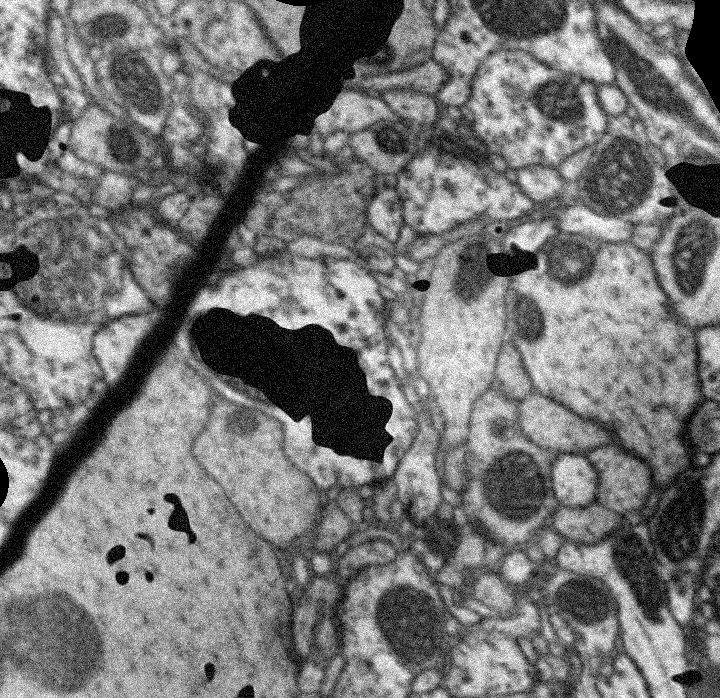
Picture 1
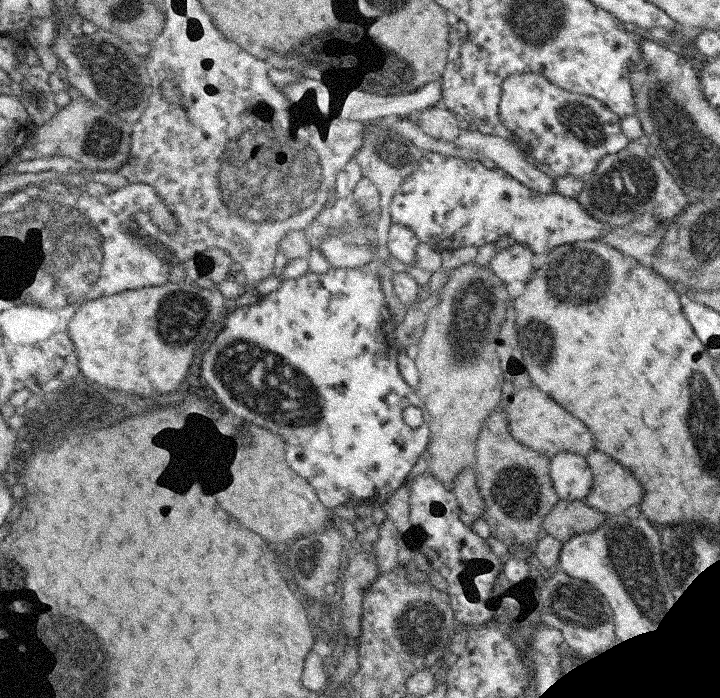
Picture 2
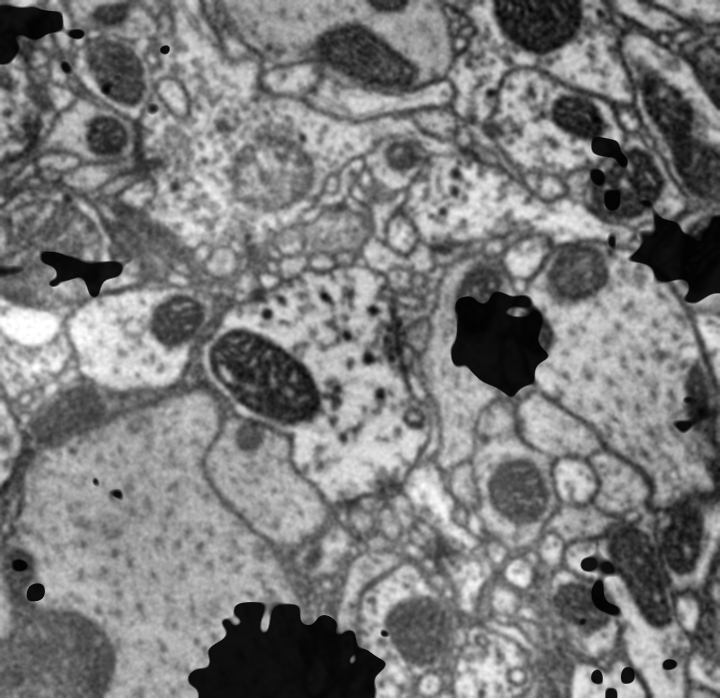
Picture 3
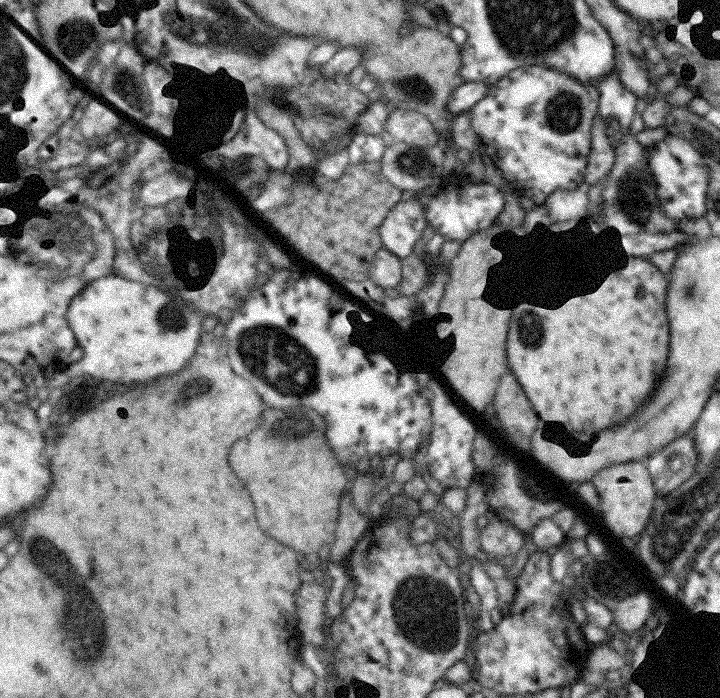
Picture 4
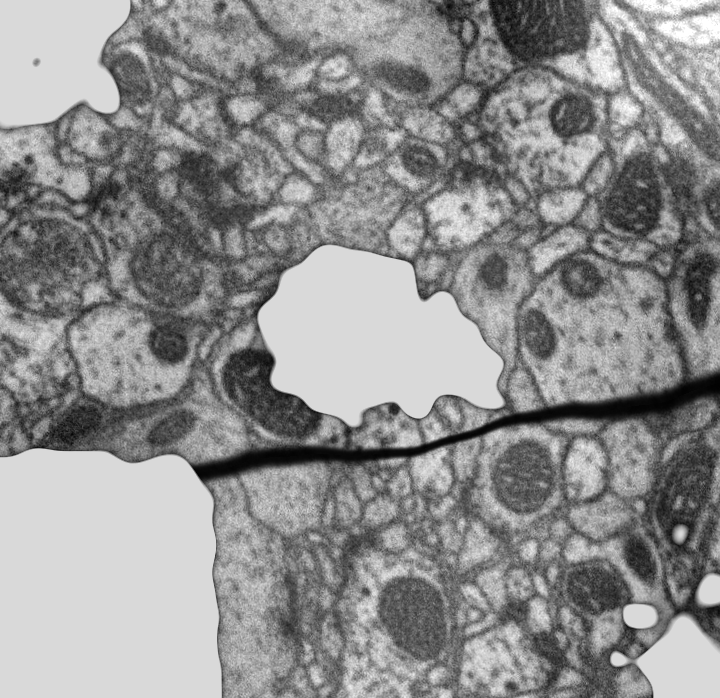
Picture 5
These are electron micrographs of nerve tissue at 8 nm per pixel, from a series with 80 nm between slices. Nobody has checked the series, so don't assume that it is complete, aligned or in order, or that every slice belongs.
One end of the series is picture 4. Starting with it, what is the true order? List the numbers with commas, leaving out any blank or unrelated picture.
4, 5, 1, 3, 2

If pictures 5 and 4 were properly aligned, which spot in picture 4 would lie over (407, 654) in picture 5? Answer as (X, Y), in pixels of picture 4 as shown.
(418, 655)

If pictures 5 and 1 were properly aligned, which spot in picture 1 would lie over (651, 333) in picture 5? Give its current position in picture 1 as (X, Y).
(641, 306)

